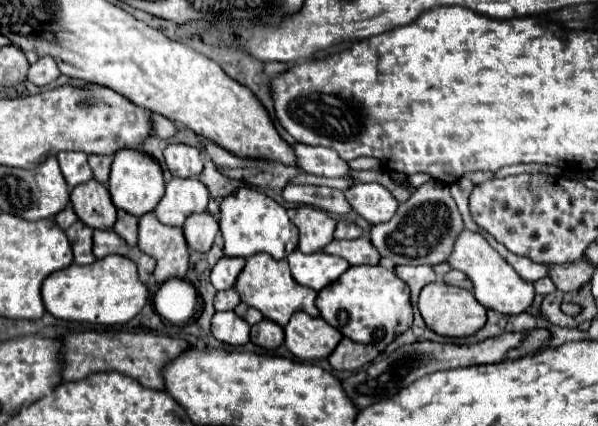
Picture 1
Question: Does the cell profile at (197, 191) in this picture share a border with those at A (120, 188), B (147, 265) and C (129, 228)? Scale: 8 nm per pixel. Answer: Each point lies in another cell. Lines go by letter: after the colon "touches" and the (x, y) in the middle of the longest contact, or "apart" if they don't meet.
A: touches (161, 198)
B: apart
C: apart

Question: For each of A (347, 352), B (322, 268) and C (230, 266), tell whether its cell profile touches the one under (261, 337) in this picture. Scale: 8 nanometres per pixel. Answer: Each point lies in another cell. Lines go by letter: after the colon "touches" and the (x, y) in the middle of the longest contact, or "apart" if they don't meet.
A: apart
B: apart
C: apart

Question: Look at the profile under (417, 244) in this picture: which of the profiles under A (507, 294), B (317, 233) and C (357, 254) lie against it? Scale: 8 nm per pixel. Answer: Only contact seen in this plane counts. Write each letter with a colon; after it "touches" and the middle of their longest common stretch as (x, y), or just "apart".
A: touches (453, 244)
B: apart
C: touches (373, 246)

